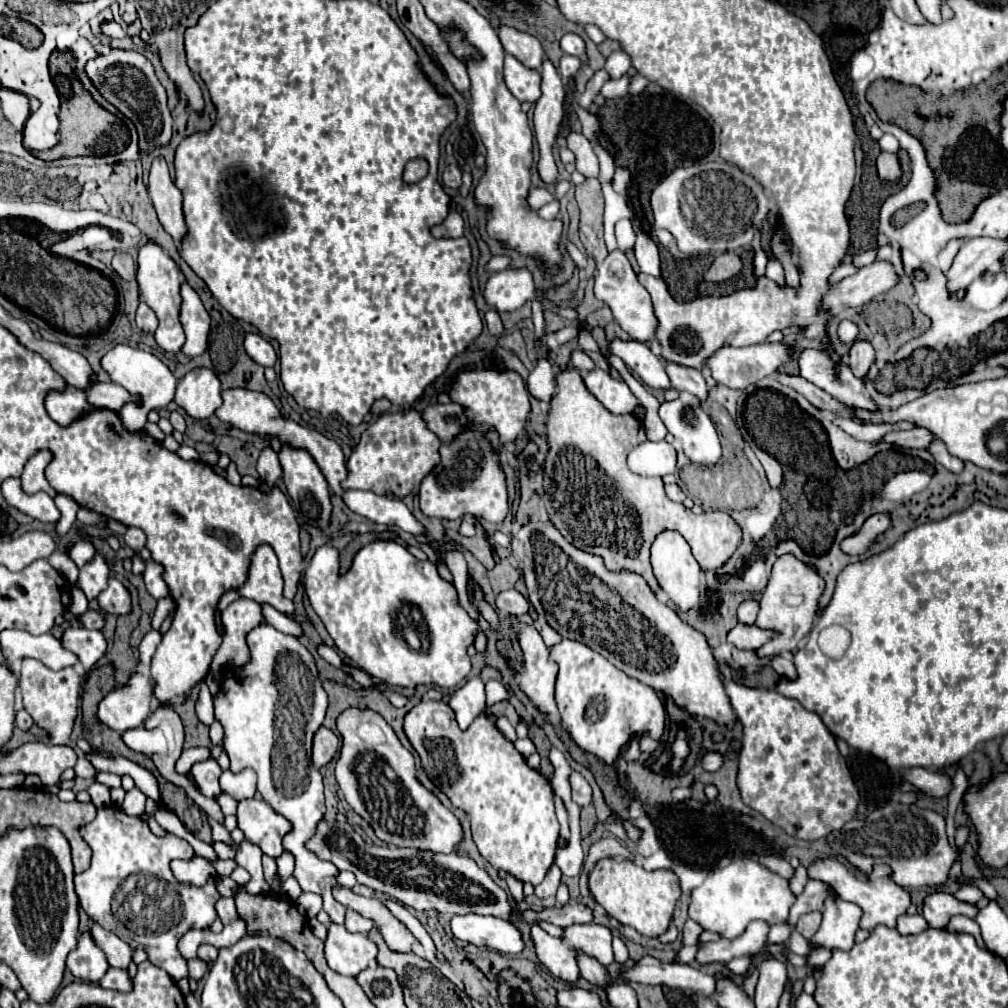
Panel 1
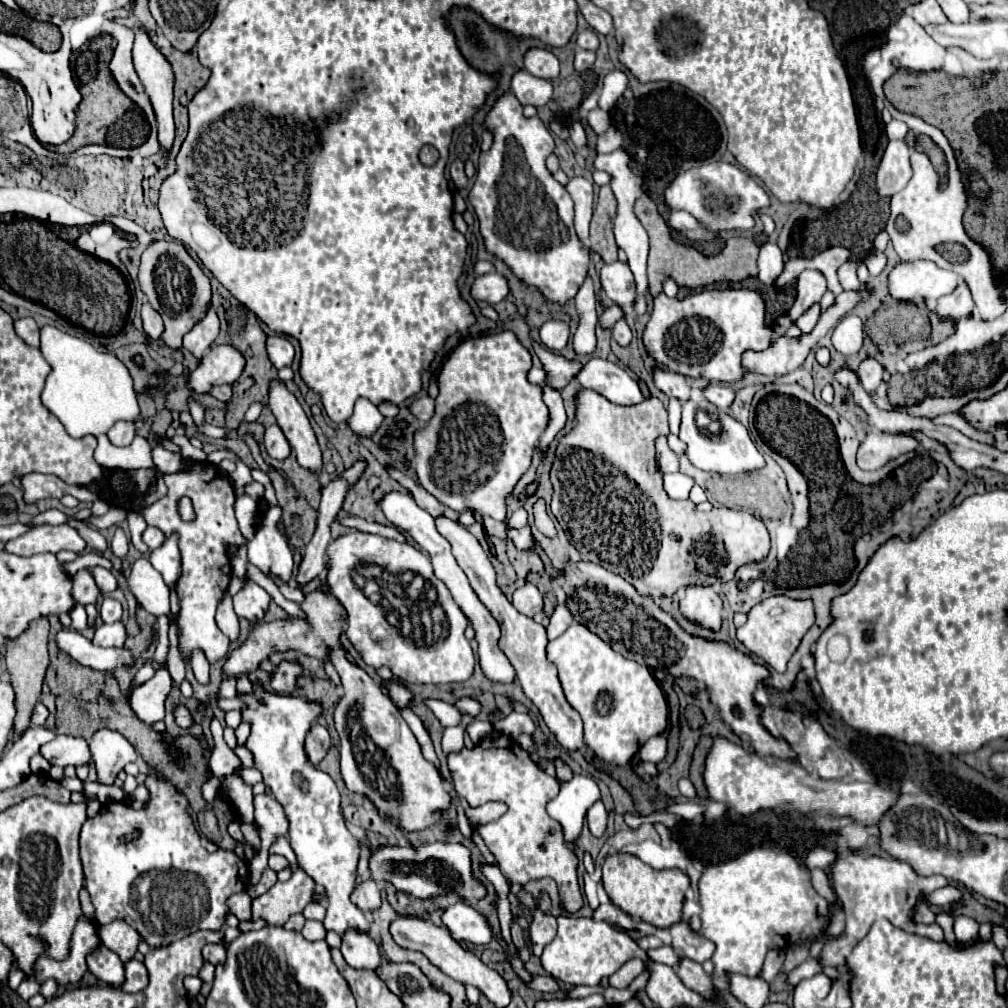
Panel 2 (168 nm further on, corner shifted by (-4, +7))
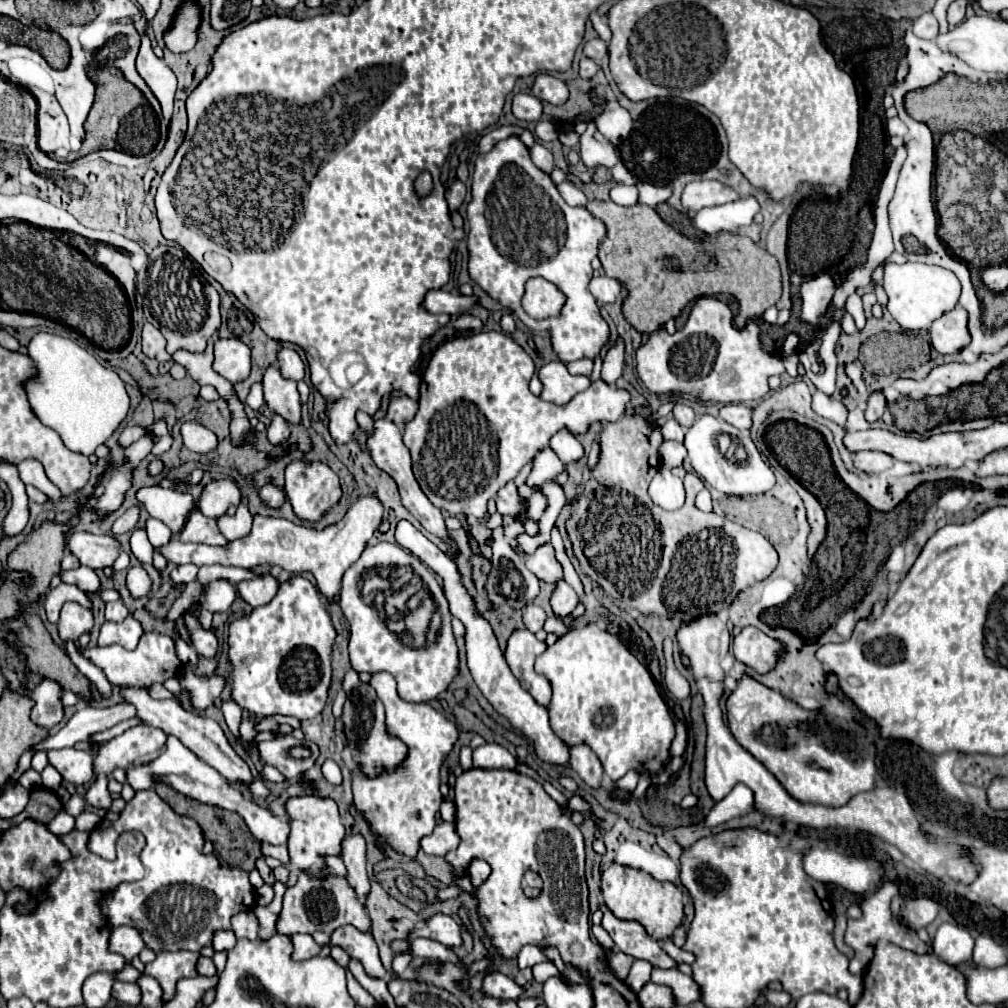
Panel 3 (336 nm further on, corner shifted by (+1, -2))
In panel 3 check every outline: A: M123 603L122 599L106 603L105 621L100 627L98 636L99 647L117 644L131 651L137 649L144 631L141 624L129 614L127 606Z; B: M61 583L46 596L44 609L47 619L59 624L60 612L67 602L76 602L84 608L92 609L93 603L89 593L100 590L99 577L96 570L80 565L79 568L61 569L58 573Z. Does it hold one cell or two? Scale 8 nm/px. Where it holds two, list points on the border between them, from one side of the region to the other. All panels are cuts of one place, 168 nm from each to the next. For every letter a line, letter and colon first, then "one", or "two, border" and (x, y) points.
A: two, border (130, 615), (118, 622), (105, 620)
B: two, border (61, 583), (71, 583), (88, 594)

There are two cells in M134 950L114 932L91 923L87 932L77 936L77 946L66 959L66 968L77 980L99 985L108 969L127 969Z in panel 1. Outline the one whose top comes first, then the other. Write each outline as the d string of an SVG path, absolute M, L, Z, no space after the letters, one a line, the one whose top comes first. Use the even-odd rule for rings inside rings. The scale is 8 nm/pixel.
M91 923L90 933L94 942L99 946L108 959L111 968L127 969L132 961L134 950L124 940L121 940L109 930L105 930L100 924Z
M87 930L77 936L77 946L66 959L66 968L77 980L99 985L100 979L111 967L104 951L96 945L90 930Z

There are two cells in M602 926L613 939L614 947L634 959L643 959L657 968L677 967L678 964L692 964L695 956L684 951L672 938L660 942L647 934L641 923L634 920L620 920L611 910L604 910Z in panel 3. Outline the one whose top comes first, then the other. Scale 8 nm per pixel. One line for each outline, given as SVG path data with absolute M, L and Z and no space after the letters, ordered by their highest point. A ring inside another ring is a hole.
M604 910L602 926L613 939L614 947L634 959L643 959L657 968L677 967L675 960L671 959L661 949L658 940L647 934L641 923L634 920L620 920L611 910Z
M672 938L660 940L661 949L668 956L671 956L671 959L675 960L676 964L692 964L692 961L695 961L695 956L691 952L684 951L679 944L676 944Z

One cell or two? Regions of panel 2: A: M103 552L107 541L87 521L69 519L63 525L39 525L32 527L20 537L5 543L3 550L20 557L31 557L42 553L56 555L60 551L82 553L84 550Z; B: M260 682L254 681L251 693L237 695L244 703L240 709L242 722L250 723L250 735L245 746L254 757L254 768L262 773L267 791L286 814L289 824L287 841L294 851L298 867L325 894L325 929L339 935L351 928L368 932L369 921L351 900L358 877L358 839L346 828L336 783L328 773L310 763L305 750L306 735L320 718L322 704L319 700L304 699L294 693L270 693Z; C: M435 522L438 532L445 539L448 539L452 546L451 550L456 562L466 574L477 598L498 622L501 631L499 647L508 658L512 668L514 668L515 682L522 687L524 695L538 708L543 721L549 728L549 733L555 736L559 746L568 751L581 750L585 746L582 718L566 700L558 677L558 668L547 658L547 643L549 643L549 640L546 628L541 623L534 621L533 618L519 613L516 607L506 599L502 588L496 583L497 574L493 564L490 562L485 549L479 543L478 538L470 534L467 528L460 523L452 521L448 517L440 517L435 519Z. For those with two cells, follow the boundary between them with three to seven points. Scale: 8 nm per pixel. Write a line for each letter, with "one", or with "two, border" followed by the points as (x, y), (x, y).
A: two, border (66, 523), (76, 531), (88, 548)
B: one
C: one

